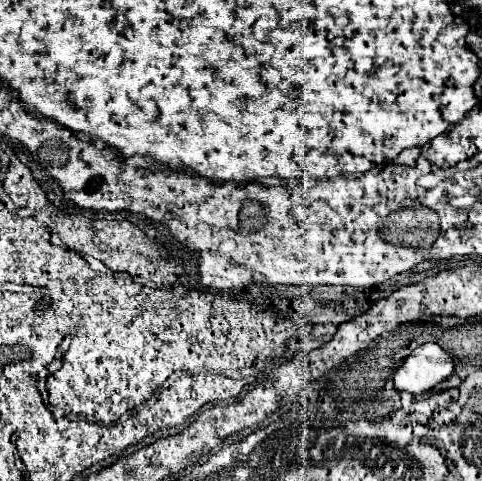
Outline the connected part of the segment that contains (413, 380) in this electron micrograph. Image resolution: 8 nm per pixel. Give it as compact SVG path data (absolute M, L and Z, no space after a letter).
M426 342L418 346L394 372L394 388L398 392L408 392L420 396L430 392L436 384L446 380L454 372L452 358L436 344Z

